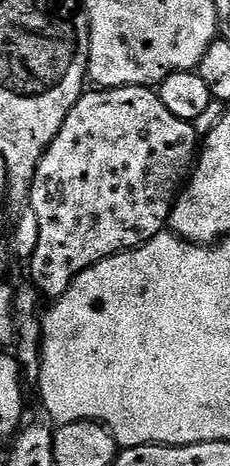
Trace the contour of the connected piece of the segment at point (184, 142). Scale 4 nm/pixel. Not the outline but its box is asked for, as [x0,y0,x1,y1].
[28,85,200,299]

